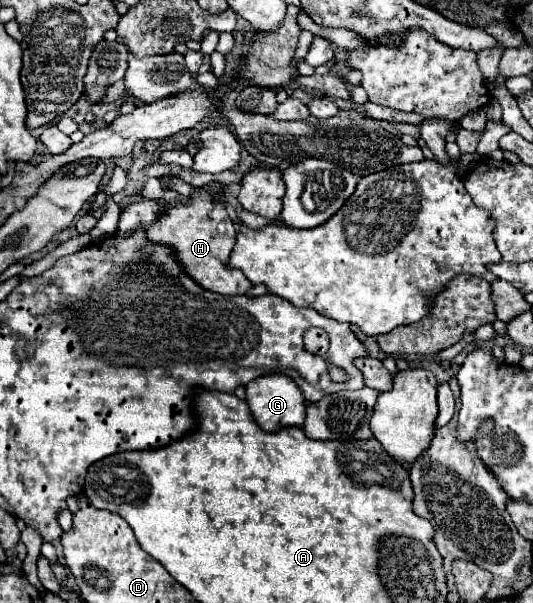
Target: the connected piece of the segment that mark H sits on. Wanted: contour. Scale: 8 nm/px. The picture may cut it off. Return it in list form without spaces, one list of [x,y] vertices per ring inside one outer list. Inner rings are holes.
[[[196,189],[192,193],[190,203],[178,203],[170,207],[164,215],[160,215],[150,227],[146,227],[148,239],[156,243],[168,243],[176,249],[180,263],[184,265],[186,273],[198,281],[204,289],[222,295],[244,295],[252,289],[252,283],[246,281],[244,273],[238,269],[228,269],[226,261],[236,243],[236,225],[228,217],[224,205],[216,201],[216,195]]]

